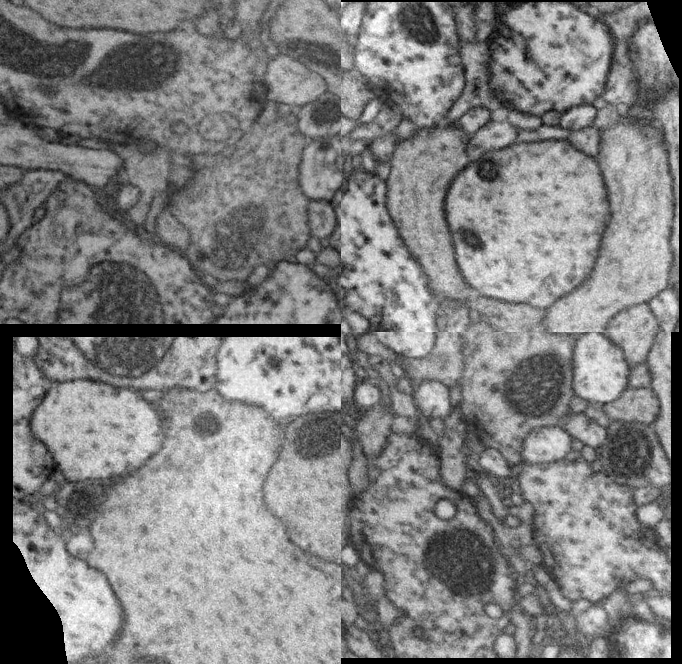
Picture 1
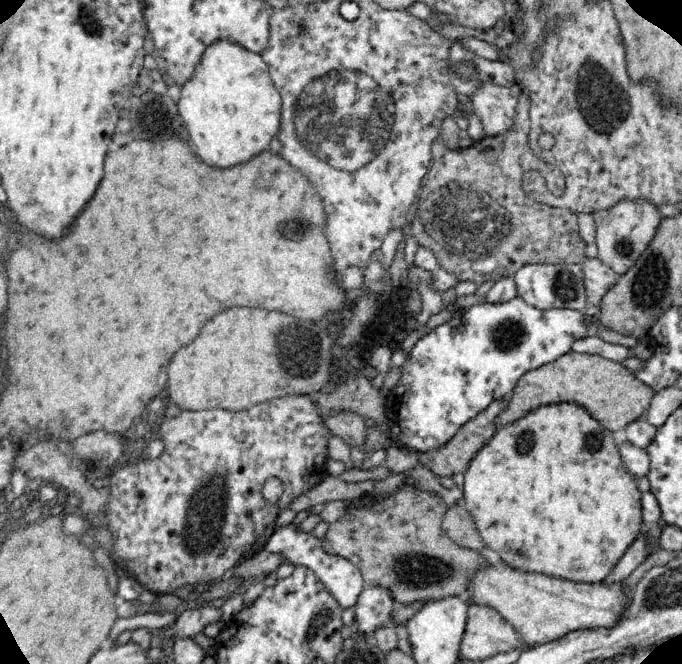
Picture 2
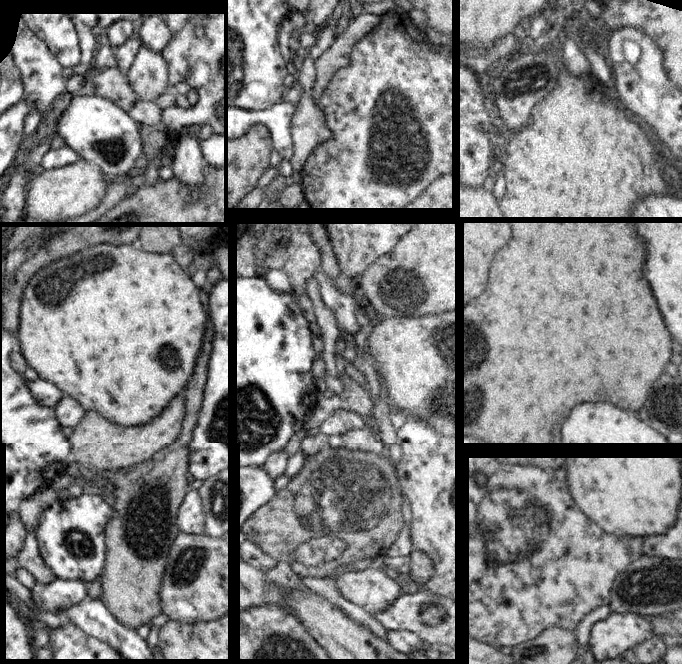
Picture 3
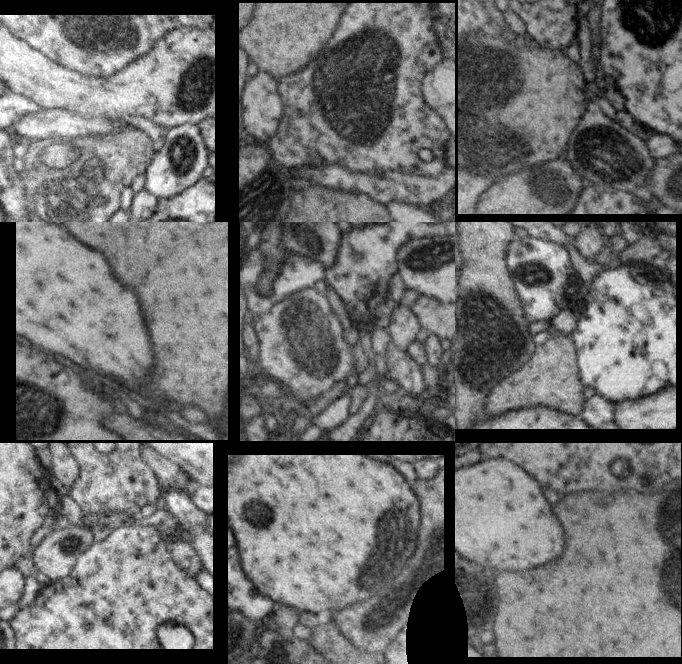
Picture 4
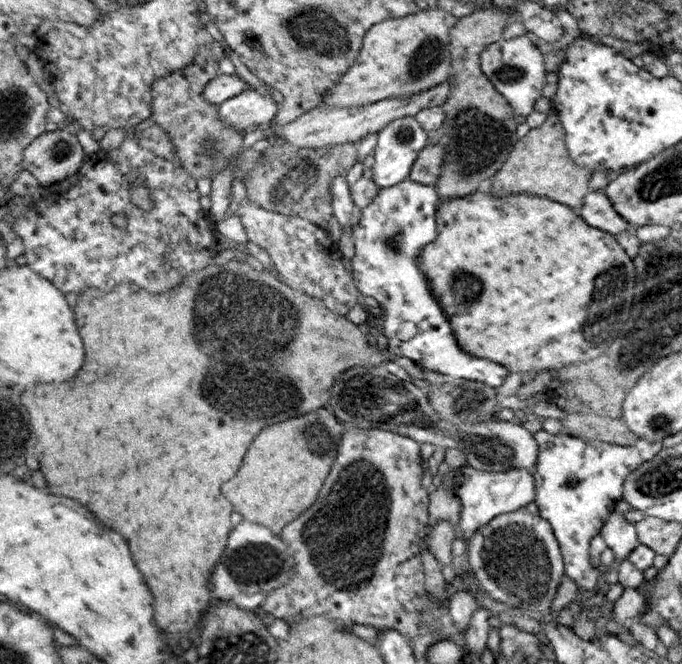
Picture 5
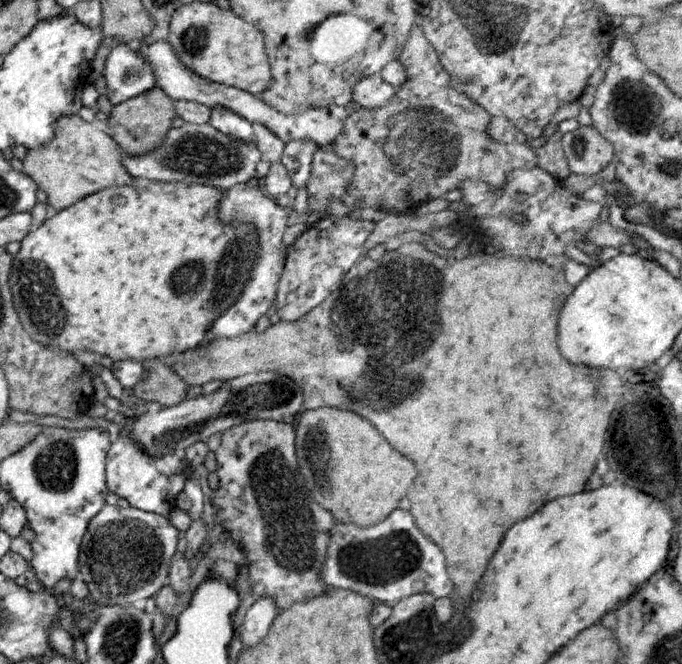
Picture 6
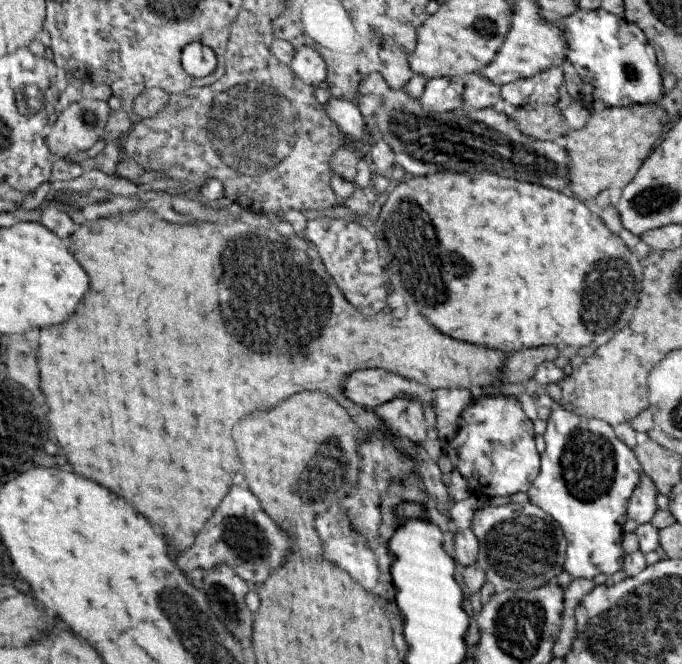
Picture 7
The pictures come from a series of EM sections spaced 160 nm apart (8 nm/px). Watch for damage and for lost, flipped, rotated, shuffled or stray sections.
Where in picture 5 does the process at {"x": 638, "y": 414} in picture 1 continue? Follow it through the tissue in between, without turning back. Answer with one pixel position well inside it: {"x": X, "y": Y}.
{"x": 662, "y": 538}

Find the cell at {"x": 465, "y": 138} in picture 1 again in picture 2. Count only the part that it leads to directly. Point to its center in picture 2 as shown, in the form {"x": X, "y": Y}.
{"x": 611, "y": 394}

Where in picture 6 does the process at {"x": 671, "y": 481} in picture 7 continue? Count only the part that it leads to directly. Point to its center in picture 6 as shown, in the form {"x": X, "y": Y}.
{"x": 11, "y": 438}

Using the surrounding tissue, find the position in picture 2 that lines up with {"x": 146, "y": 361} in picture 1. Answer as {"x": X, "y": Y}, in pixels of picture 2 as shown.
{"x": 314, "y": 151}

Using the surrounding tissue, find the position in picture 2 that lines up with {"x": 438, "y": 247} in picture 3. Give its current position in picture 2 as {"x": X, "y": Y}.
{"x": 249, "y": 374}

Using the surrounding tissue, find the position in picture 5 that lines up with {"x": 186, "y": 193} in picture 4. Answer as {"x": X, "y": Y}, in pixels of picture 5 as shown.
{"x": 402, "y": 188}

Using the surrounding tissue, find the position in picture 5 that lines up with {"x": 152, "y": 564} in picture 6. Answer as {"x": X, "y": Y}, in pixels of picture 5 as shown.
{"x": 488, "y": 567}

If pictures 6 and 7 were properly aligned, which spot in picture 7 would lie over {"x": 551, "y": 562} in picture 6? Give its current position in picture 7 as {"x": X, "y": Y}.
{"x": 90, "y": 538}

